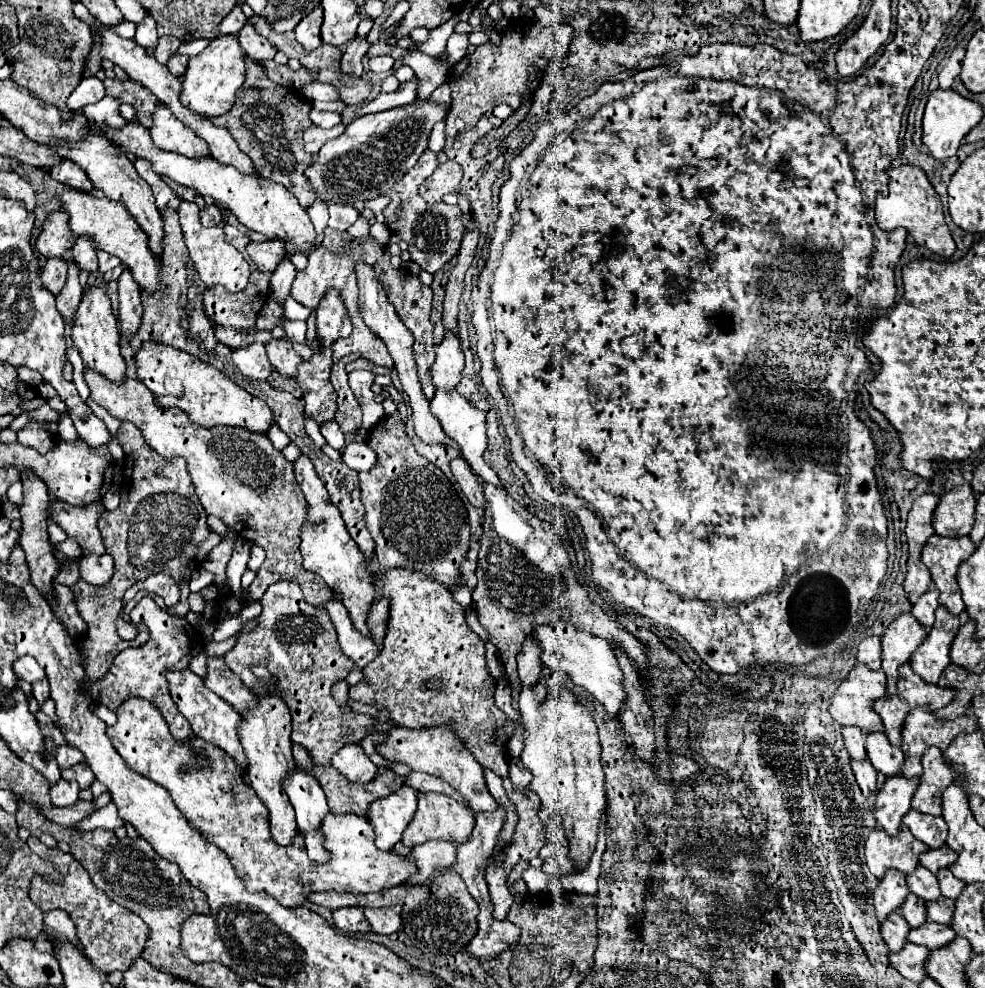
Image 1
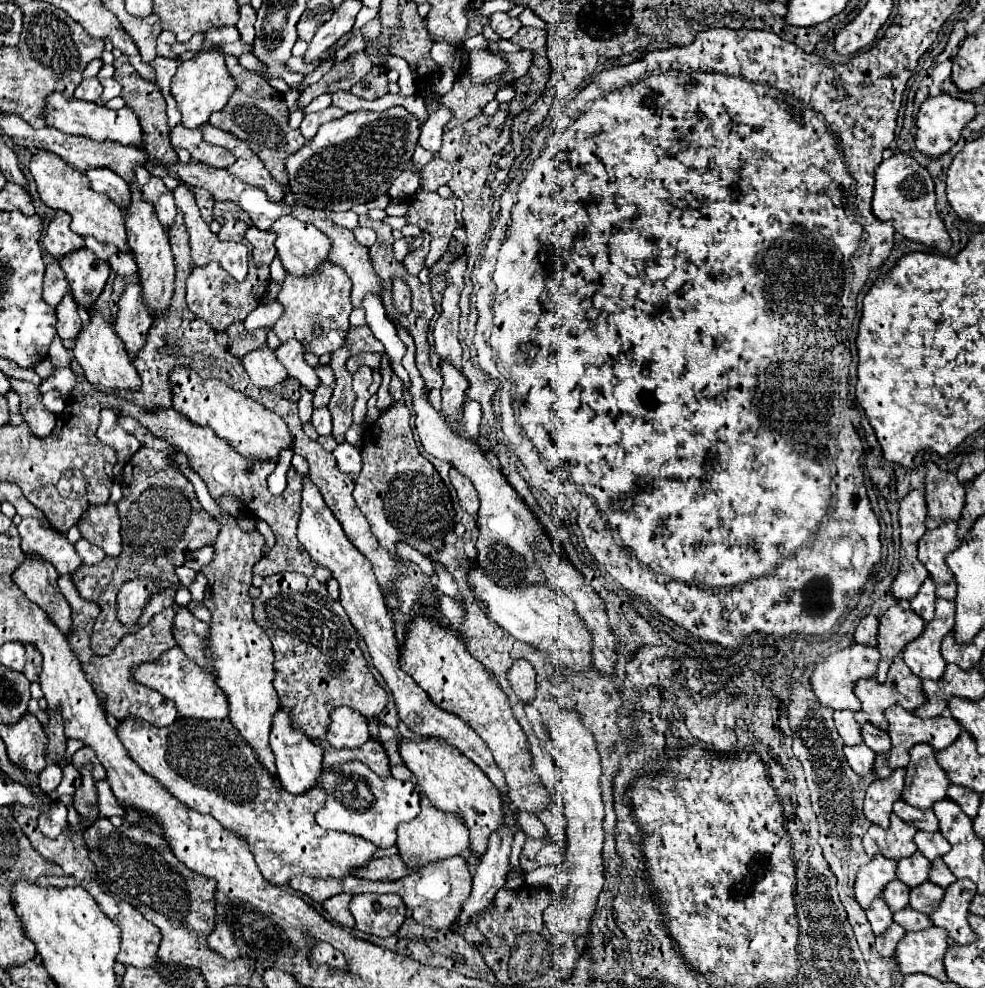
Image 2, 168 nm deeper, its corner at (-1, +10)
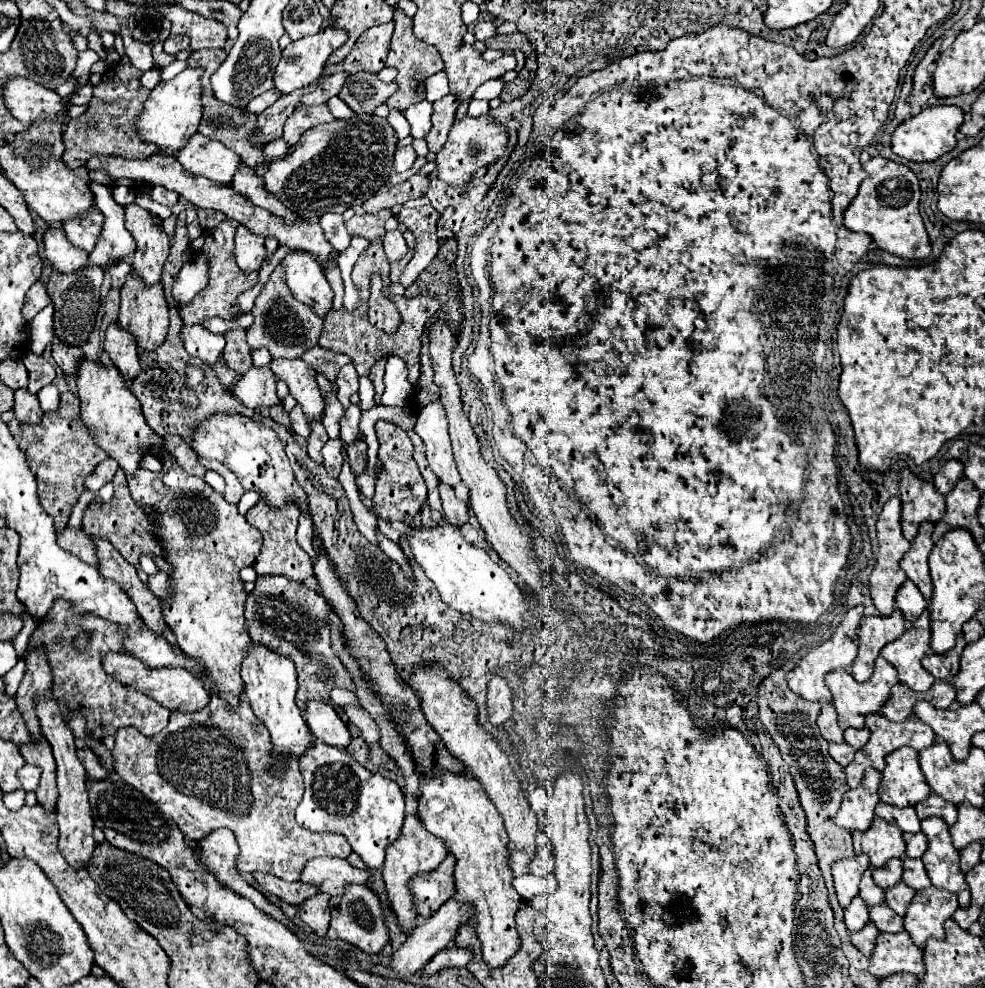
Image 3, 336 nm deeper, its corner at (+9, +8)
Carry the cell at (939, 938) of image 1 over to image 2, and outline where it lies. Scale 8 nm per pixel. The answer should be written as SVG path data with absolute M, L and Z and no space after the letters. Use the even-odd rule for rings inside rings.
M906 908L906 910L896 912L896 914L894 914L894 922L900 924L906 932L916 932L916 930L924 930L924 928L930 928L930 926L932 926L930 914L916 912L916 910L912 910L912 908Z

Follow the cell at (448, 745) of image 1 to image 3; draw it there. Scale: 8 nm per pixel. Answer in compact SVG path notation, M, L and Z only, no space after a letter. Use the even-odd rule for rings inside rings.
M420 774L420 790L422 796L418 798L418 816L428 832L432 832L436 838L440 838L446 848L456 856L456 900L460 904L472 906L472 914L468 922L474 922L474 932L478 940L482 942L482 958L490 968L506 966L506 962L518 952L520 948L520 936L516 932L514 916L520 910L522 898L512 886L512 874L508 872L508 866L504 864L504 856L508 854L506 844L508 836L504 832L504 824L500 820L500 814L496 808L492 808L492 802L488 796L484 796L484 788L480 788L480 782L472 776L456 776L456 774L442 774L442 776L424 776Z

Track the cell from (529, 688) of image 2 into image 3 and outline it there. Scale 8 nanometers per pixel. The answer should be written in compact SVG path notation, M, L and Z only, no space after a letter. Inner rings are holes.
M492 678L486 694L488 722L494 726L504 724L512 716L512 690L504 678Z

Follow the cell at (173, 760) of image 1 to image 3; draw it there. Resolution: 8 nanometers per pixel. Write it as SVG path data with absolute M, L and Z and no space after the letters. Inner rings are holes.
M216 688L210 690L210 702L192 714L172 712L170 724L156 736L146 738L134 728L120 728L116 732L116 746L112 750L116 774L132 784L136 790L144 792L160 810L176 820L180 832L188 842L200 842L216 828L230 828L242 848L242 858L236 858L236 868L240 872L266 872L274 874L286 882L298 880L304 864L318 856L338 856L346 858L352 848L342 834L318 834L296 824L294 810L304 794L302 776L298 770L298 760L288 754L284 768L274 768L272 740L268 730L260 720L256 720L246 696L242 694L236 706L230 706Z

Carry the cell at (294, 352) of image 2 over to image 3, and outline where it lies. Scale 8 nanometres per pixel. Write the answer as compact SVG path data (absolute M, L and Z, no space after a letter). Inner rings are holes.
M272 360L272 372L284 380L290 388L290 396L302 406L308 422L320 420L324 412L324 400L320 396L320 388L316 384L316 372L304 360Z

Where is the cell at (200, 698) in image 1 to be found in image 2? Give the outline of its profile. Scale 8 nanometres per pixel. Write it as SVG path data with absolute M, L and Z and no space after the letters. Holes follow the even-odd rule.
M180 648L168 650L168 654L162 654L154 662L140 664L138 668L134 668L134 678L138 682L142 682L144 686L158 690L162 696L172 698L176 702L180 716L184 716L184 718L226 720L230 716L230 706L228 706L226 694L222 692L220 686L216 686L216 678L212 674L202 672L202 668L196 666L192 660L188 660Z

